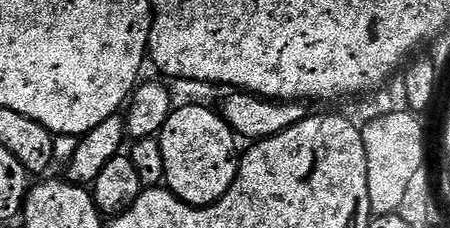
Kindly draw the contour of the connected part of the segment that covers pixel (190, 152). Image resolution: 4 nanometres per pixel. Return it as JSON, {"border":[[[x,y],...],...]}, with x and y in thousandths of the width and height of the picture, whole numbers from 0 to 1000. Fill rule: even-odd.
{"border":[[[409,456],[384,469],[351,588],[360,640],[360,711],[369,711],[364,807],[404,886],[456,912],[484,886],[511,833],[533,737],[524,627],[529,601],[478,469]]]}

